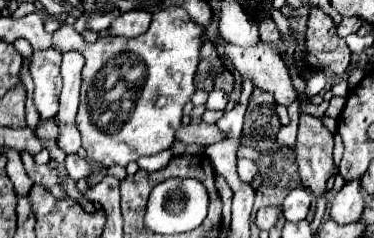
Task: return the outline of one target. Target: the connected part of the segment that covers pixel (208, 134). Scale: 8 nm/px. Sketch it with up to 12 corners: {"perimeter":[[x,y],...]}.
{"perimeter":[[216,125],[180,127],[176,139],[214,145],[226,135]]}

